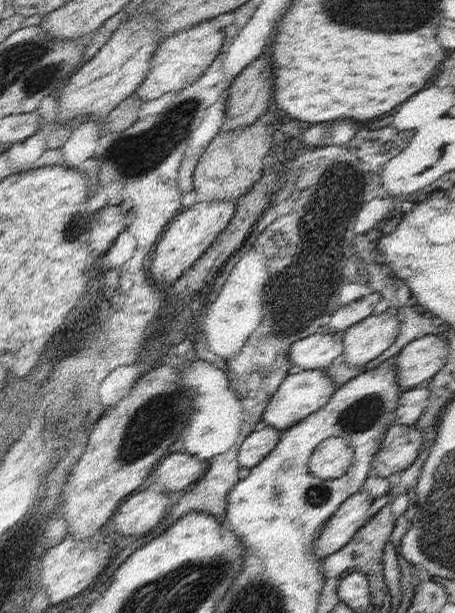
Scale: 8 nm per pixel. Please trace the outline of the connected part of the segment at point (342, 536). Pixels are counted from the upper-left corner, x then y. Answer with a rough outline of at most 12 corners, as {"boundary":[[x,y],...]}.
{"boundary":[[362,486],[340,504],[314,540],[319,560],[364,526],[372,502]]}

